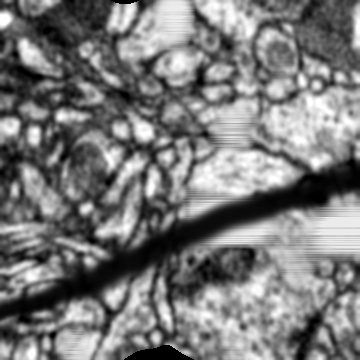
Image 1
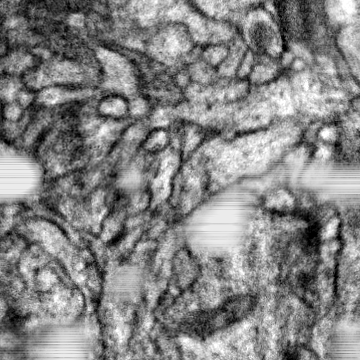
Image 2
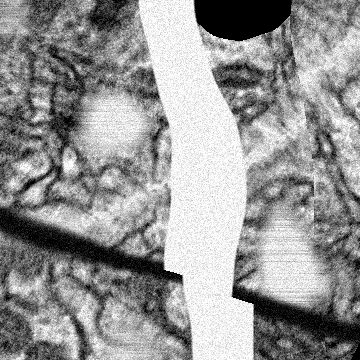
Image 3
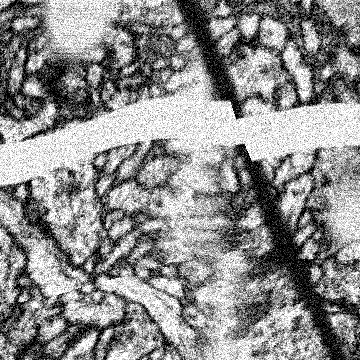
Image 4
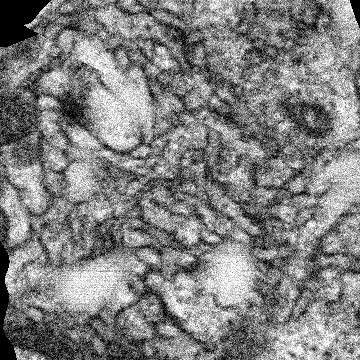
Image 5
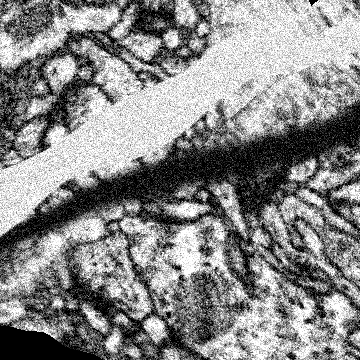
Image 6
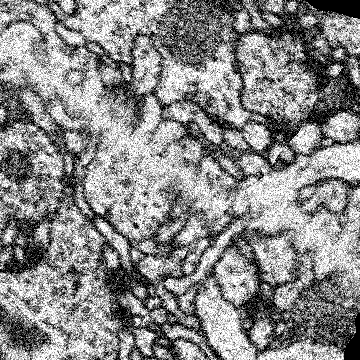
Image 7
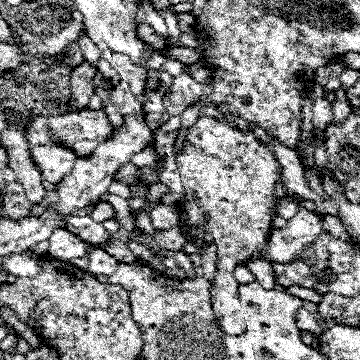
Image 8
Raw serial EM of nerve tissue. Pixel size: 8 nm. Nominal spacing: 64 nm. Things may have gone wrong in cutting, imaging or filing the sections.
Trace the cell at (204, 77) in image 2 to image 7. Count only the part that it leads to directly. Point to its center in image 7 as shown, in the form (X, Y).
(332, 195)

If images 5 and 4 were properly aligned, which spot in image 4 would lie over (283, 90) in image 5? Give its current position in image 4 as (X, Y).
(274, 306)

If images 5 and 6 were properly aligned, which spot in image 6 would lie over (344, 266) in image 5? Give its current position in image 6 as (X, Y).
(336, 286)

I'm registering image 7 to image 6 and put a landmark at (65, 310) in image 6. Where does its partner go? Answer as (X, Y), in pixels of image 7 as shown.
(325, 46)

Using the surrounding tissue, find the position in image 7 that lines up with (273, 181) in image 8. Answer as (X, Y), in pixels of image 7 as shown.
(91, 161)

